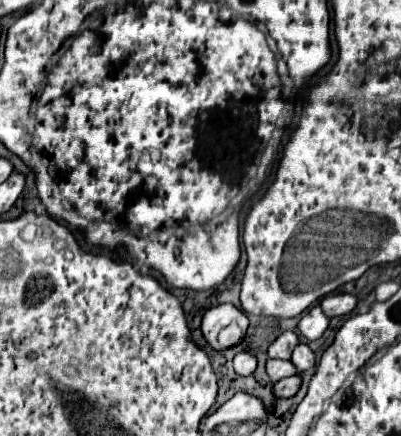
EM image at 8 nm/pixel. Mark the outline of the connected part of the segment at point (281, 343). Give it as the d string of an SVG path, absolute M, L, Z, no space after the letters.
M284 332L280 334L270 346L268 346L268 358L284 358L290 360L294 346L298 344L298 334L296 332Z

